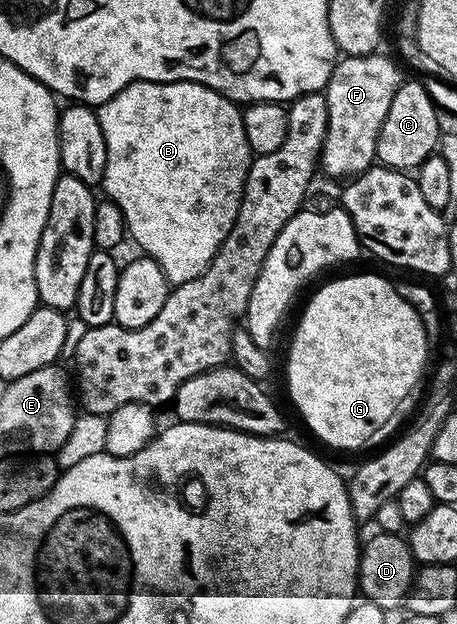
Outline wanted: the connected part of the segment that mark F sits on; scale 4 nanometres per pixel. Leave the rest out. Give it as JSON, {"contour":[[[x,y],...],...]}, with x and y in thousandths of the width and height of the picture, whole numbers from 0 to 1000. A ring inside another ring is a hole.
{"contour":[[[829,82],[807,90],[746,88],[737,95],[731,112],[722,119],[722,131],[707,144],[718,178],[713,221],[700,242],[698,268],[718,282],[786,282],[803,269],[816,268],[823,256],[823,229],[827,215],[836,212],[836,196],[845,196],[845,183],[853,178],[853,163],[862,163],[862,151],[871,151],[880,133],[875,109],[849,90],[832,90]]]}

